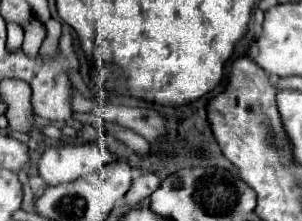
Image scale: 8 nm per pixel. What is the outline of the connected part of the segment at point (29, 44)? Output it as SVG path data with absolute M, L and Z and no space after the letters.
M40 21L32 23L32 25L26 29L22 49L26 51L26 55L28 55L28 57L30 57L30 55L32 55L32 57L36 57L36 55L38 55L36 51L40 51L40 45L42 45L44 37L46 37L46 27L44 27L44 23L40 23Z

